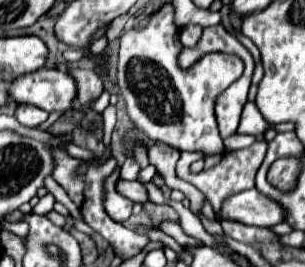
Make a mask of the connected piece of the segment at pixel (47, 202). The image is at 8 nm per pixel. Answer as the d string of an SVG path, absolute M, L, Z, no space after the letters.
M47 192L47 196L43 196L43 198L37 202L37 206L33 208L33 212L35 212L35 214L47 214L49 210L53 210L53 204L55 204L55 198L53 198L51 192Z

